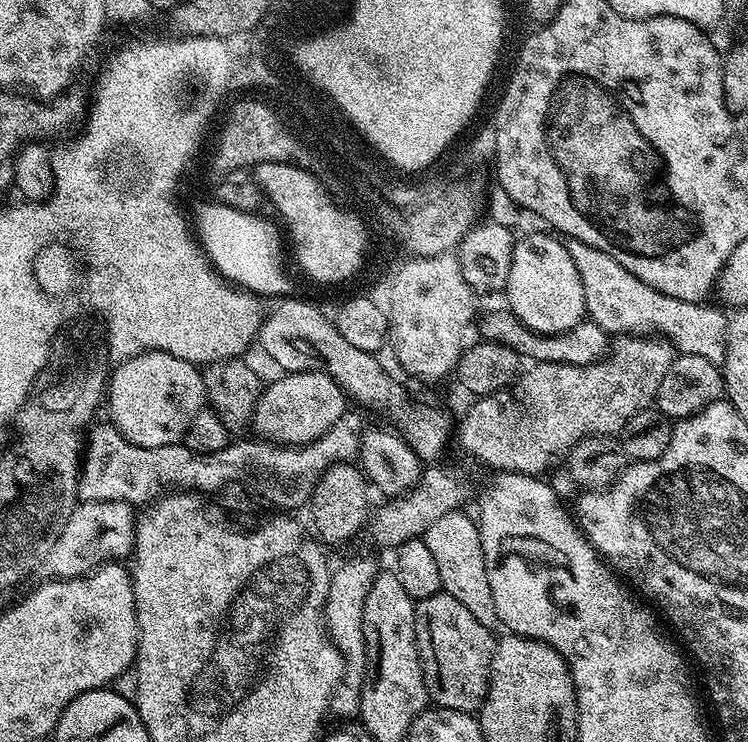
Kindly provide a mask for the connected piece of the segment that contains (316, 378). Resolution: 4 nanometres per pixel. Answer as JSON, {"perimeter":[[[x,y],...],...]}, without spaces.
{"perimeter":[[[324,370],[280,374],[260,393],[252,415],[251,431],[274,444],[305,445],[322,438],[346,413],[346,395],[338,382]]]}

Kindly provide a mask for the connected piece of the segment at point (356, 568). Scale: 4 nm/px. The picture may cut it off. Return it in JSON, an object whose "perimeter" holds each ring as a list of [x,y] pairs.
{"perimeter":[[[356,556],[345,564],[335,565],[328,578],[328,593],[324,603],[324,619],[332,637],[332,645],[344,656],[344,677],[332,691],[331,715],[341,716],[341,721],[348,722],[360,714],[360,691],[364,685],[364,674],[368,666],[366,638],[362,630],[362,610],[366,606],[366,594],[374,586],[378,565],[368,556]]]}

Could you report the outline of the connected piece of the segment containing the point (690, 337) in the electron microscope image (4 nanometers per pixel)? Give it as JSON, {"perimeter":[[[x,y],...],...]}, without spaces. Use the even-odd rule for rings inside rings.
{"perimeter":[[[568,240],[567,245],[568,253],[574,259],[582,278],[585,311],[596,325],[602,326],[614,336],[654,333],[668,340],[679,353],[700,355],[716,365],[723,363],[728,326],[726,314],[723,315],[707,304],[670,298],[646,286],[604,251],[577,240]]]}

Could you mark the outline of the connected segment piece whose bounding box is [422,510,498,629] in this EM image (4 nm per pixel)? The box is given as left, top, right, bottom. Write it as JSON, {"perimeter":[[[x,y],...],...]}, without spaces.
{"perimeter":[[[457,510],[442,514],[430,530],[426,530],[422,539],[434,554],[438,562],[438,571],[441,574],[441,586],[443,591],[449,592],[482,626],[490,629],[497,627],[498,621],[494,610],[494,594],[490,594],[490,582],[486,578],[486,562],[482,554],[482,542],[480,541],[480,530],[475,519],[467,516],[467,511]]]}

